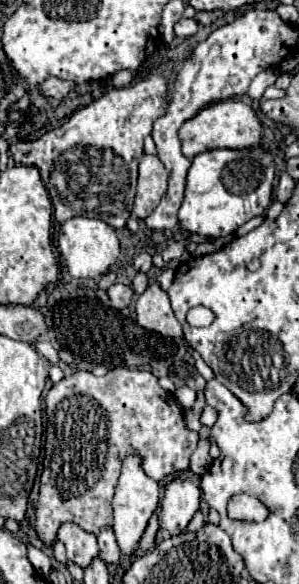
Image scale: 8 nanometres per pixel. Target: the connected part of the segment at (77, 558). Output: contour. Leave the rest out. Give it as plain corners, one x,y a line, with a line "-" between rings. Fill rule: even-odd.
65,523
59,527
57,539
65,545
67,549
67,559
71,563
77,563
79,567
87,567
91,563
91,559
99,553
97,547
97,539
93,533
85,533
81,531
77,525

